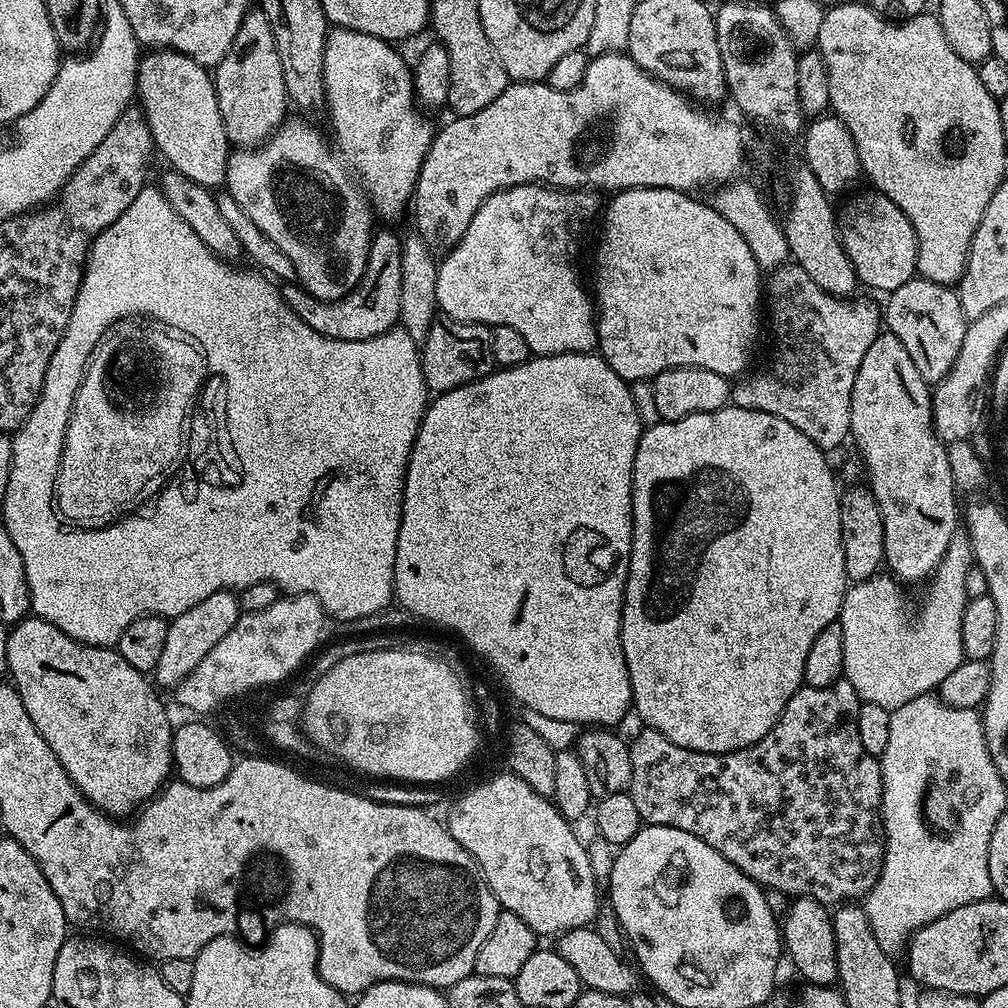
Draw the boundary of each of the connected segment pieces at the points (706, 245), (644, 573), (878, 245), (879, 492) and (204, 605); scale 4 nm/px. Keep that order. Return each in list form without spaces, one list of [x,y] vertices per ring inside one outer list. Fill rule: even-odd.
[[[625,188],[613,196],[616,197],[603,209],[604,225],[600,228],[600,241],[596,244],[594,307],[599,355],[604,357],[605,362],[621,378],[629,382],[651,381],[652,377],[666,371],[667,368],[682,366],[698,366],[702,370],[714,370],[714,374],[722,374],[729,378],[739,377],[745,371],[743,368],[748,364],[748,355],[756,344],[756,335],[760,332],[760,320],[762,324],[762,276],[760,280],[762,269],[746,246],[745,239],[711,203],[703,204],[702,201],[695,200],[697,198],[695,195],[686,192],[679,192],[673,188]]]
[[[725,406],[702,414],[690,414],[681,420],[666,420],[645,427],[641,431],[638,450],[634,458],[634,470],[632,471],[632,545],[628,559],[628,581],[624,587],[624,609],[620,623],[620,637],[622,638],[622,654],[626,658],[626,670],[630,674],[632,708],[645,720],[643,723],[647,727],[670,738],[670,742],[691,752],[737,752],[758,742],[766,734],[770,734],[770,730],[778,722],[782,710],[786,710],[786,702],[790,702],[790,698],[794,698],[796,691],[804,684],[806,654],[810,654],[810,646],[814,643],[814,638],[818,638],[818,634],[821,630],[826,630],[826,626],[839,621],[840,607],[850,587],[850,581],[846,574],[846,558],[842,554],[842,518],[840,517],[842,492],[839,487],[836,489],[836,476],[832,473],[832,468],[824,456],[827,456],[825,449],[810,442],[810,438],[806,438],[806,434],[802,434],[802,430],[798,430],[798,426],[790,426],[790,422],[786,422],[774,414],[735,406]]]
[[[875,190],[860,192],[852,196],[844,205],[839,205],[836,225],[840,231],[840,241],[846,250],[846,258],[856,271],[857,281],[876,292],[887,294],[898,290],[898,286],[910,282],[916,271],[916,235],[910,218]]]
[[[881,331],[874,342],[870,342],[870,350],[866,350],[862,357],[862,366],[858,366],[858,378],[854,378],[850,402],[850,440],[856,443],[864,459],[864,466],[868,470],[867,483],[882,514],[884,564],[887,571],[900,582],[927,581],[939,566],[940,559],[958,530],[958,489],[950,470],[945,441],[937,436],[932,426],[932,394],[929,381],[918,374],[918,366],[914,366],[910,354],[906,354],[906,346],[898,342],[894,333]]]
[[[232,590],[215,592],[210,594],[210,598],[202,598],[198,606],[190,606],[182,614],[171,617],[168,629],[166,630],[166,642],[162,649],[162,655],[158,658],[158,666],[154,669],[154,680],[161,689],[175,689],[181,684],[198,666],[202,660],[214,648],[230,630],[240,621],[242,609],[237,593]]]

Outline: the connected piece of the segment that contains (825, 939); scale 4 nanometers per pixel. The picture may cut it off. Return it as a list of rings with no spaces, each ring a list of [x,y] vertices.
[[[797,896],[789,903],[782,916],[782,948],[786,960],[796,967],[796,972],[802,979],[808,980],[812,986],[832,986],[838,981],[838,946],[834,942],[834,922],[829,905],[815,900],[813,896]]]

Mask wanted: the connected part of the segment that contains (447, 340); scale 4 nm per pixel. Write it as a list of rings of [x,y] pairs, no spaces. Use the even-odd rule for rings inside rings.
[[[441,315],[433,320],[420,348],[420,365],[428,391],[432,394],[449,392],[490,375],[494,371],[492,328],[487,324],[462,322]]]

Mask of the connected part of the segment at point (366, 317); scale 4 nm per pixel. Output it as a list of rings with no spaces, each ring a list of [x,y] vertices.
[[[377,231],[372,238],[368,251],[366,270],[362,278],[342,298],[337,300],[320,300],[305,288],[295,283],[285,283],[280,288],[282,298],[310,330],[329,336],[335,340],[365,340],[380,336],[383,332],[397,327],[400,311],[398,298],[402,295],[402,240],[392,232]]]

